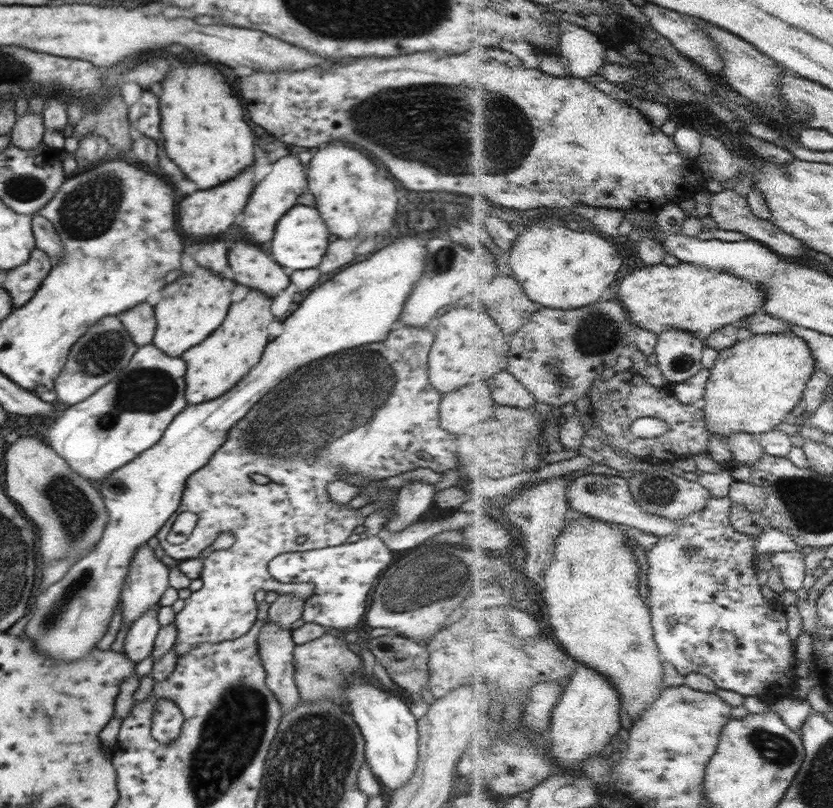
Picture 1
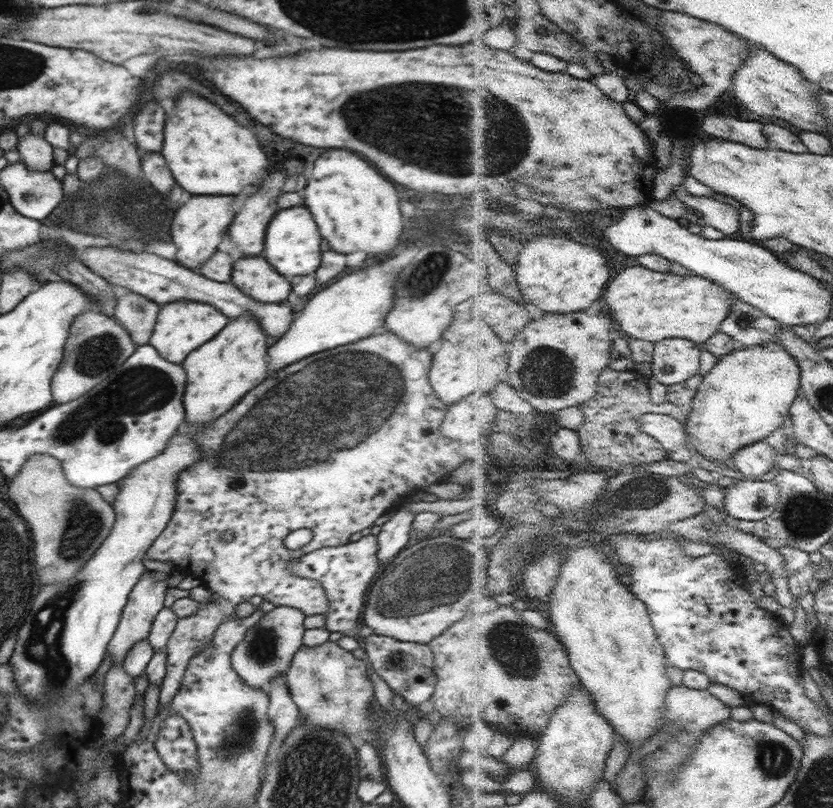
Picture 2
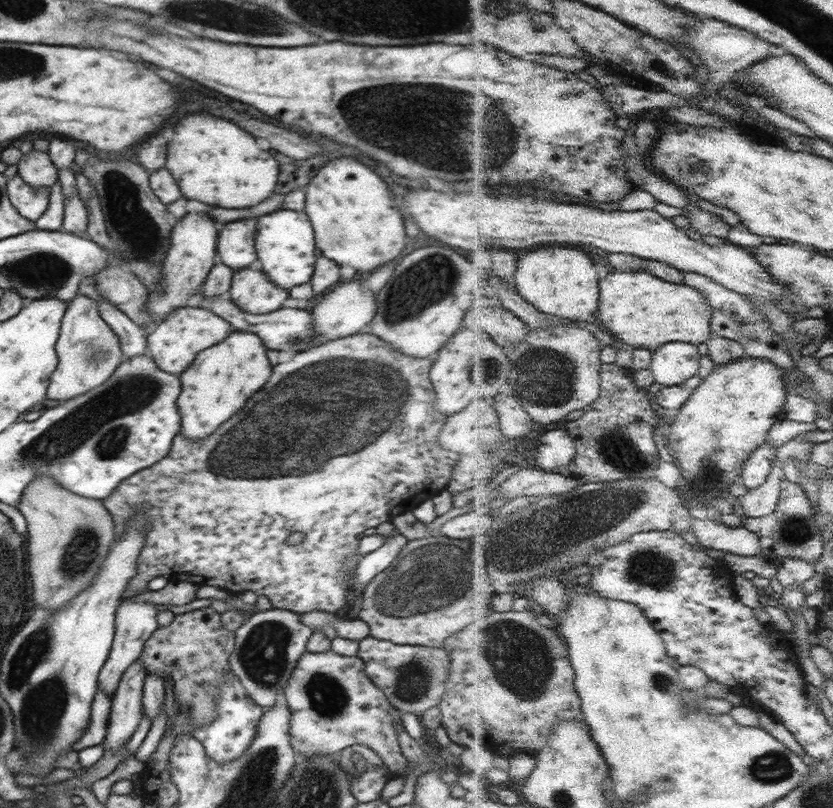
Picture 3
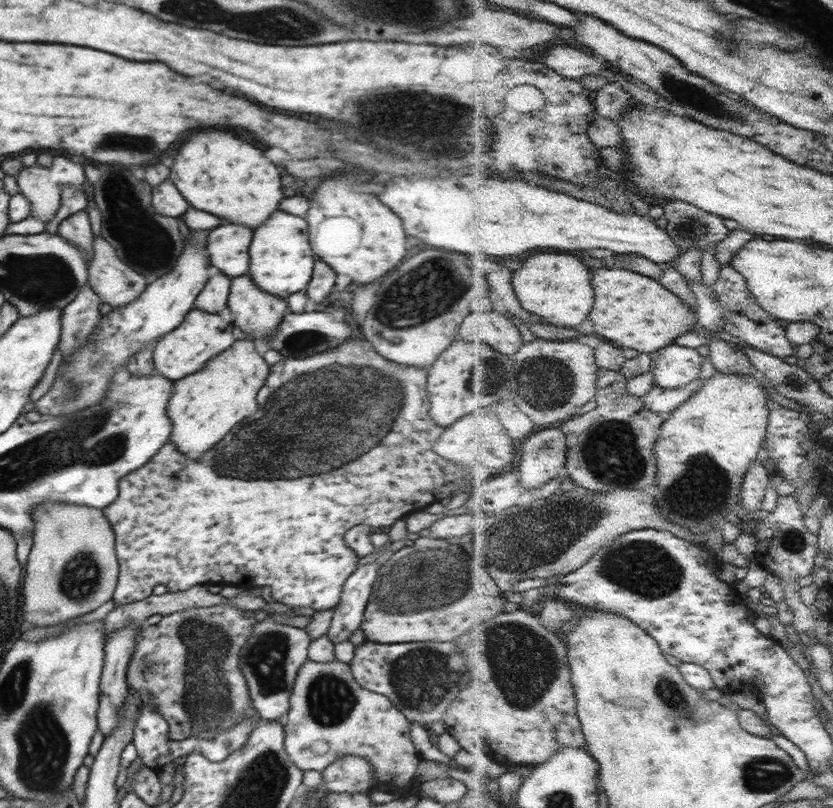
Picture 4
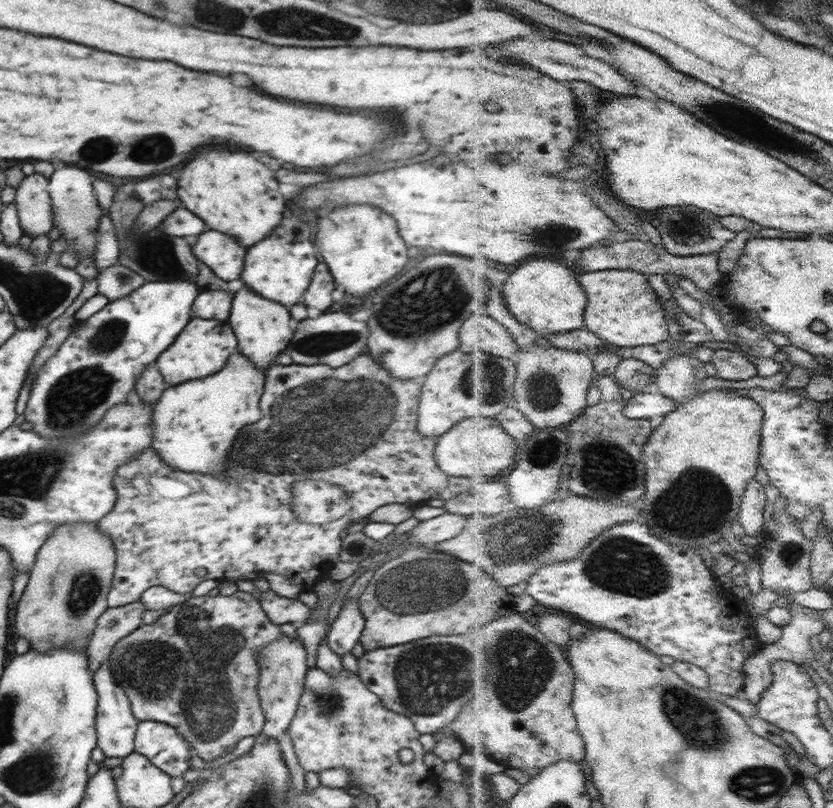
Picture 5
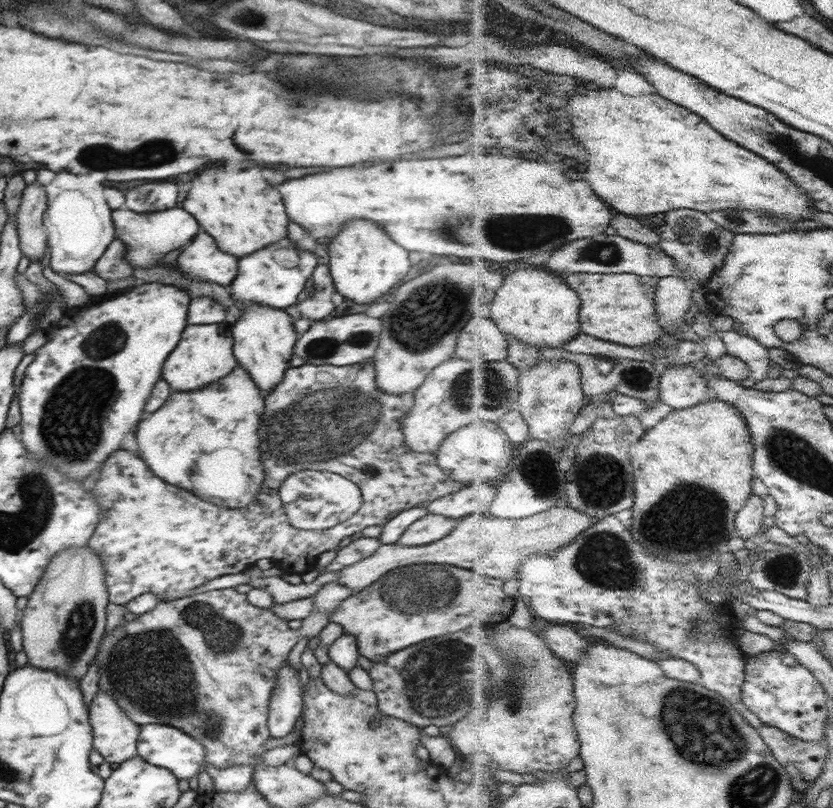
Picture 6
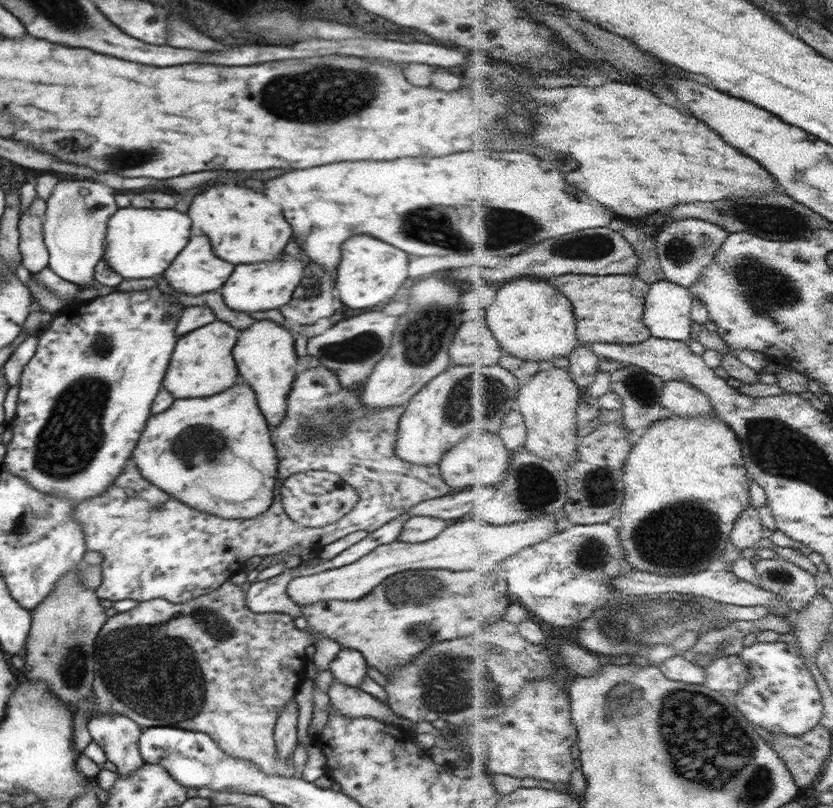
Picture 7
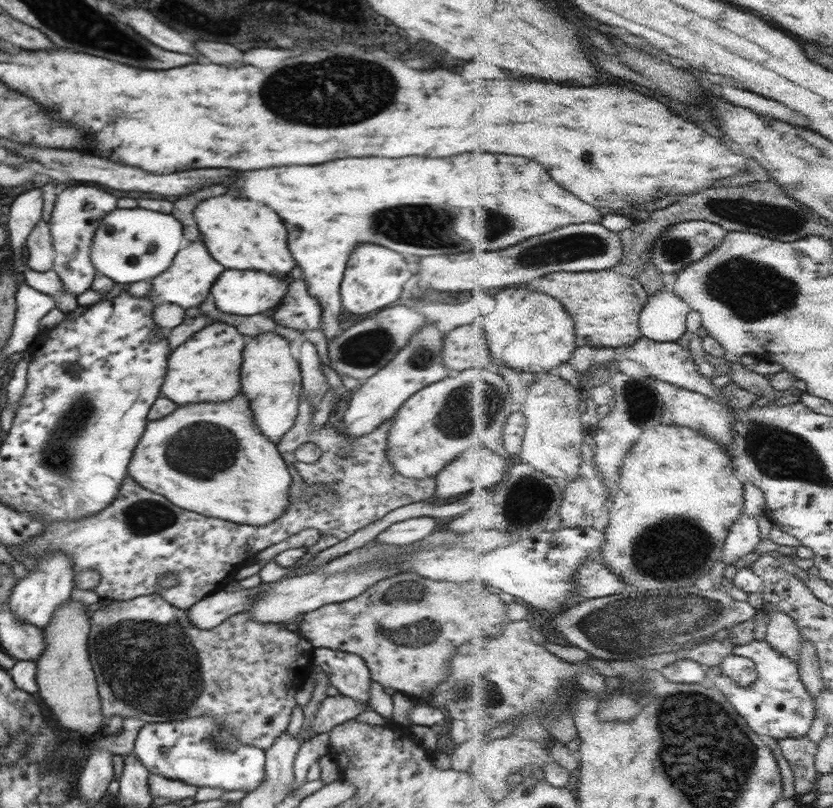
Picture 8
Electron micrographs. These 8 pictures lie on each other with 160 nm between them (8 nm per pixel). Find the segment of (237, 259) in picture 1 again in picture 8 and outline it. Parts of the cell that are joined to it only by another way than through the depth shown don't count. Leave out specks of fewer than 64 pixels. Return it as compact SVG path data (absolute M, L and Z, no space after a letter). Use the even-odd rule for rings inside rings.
M274 332L254 336L242 352L240 372L241 392L250 400L250 409L257 429L277 444L296 422L303 390L301 368L299 362L290 353L288 340L276 336Z

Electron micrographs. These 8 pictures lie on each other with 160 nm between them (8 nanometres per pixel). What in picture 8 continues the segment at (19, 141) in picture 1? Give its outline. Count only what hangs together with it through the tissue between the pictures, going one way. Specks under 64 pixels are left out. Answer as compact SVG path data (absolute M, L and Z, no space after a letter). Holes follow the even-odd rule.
M40 219L27 236L24 248L28 269L35 272L48 272L54 266L55 250L51 243L49 223Z

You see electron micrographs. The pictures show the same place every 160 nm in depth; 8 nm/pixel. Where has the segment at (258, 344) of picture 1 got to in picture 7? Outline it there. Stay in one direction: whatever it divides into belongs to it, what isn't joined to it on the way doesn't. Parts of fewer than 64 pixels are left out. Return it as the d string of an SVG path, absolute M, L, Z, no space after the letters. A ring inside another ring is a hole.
M238 378L228 390L224 390L224 392L220 392L220 394L216 394L216 396L208 396L208 398L188 398L188 400L174 400L174 404L172 404L166 412L152 415L152 418L147 421L145 429L142 431L141 437L138 439L136 448L132 451L131 456L134 456L132 459L136 460L135 463L138 470L142 472L141 475L144 476L148 482L152 482L154 486L162 488L164 492L168 492L170 496L178 498L180 502L188 504L188 506L192 506L192 508L198 508L198 510L202 510L202 512L214 514L214 516L219 516L220 518L256 518L256 516L262 515L263 512L268 510L275 495L275 486L278 478L278 458L276 451L274 450L274 445L272 444L270 426L260 411L256 393L249 384L246 384L244 380L242 380L242 378Z

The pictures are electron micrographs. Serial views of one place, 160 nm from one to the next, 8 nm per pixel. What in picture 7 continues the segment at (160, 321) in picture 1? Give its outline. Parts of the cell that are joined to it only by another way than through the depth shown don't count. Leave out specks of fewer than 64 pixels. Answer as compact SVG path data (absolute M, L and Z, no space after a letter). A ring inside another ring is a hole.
M212 322L178 338L164 376L164 388L174 398L202 398L230 388L240 378L237 364L232 358L232 346L236 344L240 332L226 322Z

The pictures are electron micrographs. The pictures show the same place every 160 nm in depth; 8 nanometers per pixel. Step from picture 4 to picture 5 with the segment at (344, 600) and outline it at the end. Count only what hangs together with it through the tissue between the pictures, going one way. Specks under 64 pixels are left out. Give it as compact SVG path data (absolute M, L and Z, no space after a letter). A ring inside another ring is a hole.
M359 597L347 600L327 633L327 645L340 656L359 643L365 627L365 618L359 609Z

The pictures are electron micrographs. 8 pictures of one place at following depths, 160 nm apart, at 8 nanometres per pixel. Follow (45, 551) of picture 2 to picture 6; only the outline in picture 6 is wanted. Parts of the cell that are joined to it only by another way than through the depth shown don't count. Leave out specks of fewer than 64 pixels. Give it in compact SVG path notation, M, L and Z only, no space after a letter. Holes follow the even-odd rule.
M88 544L58 552L27 597L19 625L28 665L56 671L80 682L105 636L106 611L111 603L100 556Z

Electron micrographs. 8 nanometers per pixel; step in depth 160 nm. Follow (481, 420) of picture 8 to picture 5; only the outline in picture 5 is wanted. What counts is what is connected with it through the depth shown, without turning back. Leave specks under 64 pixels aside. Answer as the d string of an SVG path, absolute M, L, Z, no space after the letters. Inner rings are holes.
M457 349L441 356L432 370L422 378L421 395L418 405L417 429L421 435L439 437L466 418L498 418L510 405L516 406L515 384L519 377L516 359L492 354L466 354Z

